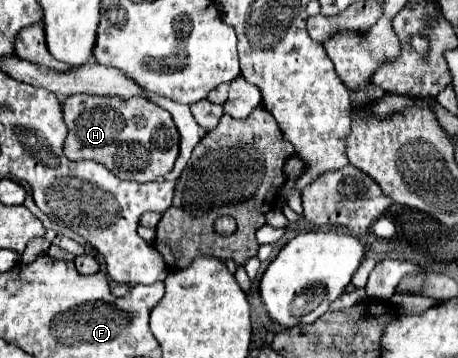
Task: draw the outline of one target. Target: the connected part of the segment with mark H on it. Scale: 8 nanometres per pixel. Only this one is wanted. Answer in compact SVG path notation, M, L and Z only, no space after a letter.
M77 94L63 102L63 118L69 128L65 156L69 160L99 162L121 180L159 180L173 170L179 156L179 134L171 114L145 98L121 100Z

